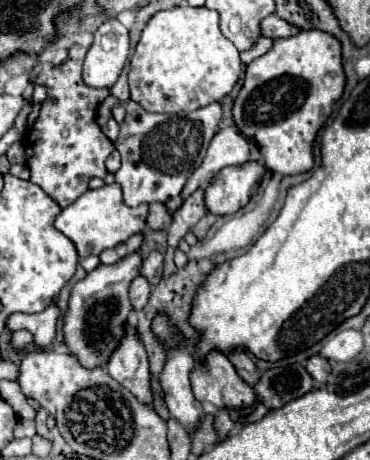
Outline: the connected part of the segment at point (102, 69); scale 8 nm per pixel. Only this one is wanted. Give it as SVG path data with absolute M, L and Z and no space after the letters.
M118 19L104 21L88 49L82 81L94 89L110 89L128 59L128 29Z

